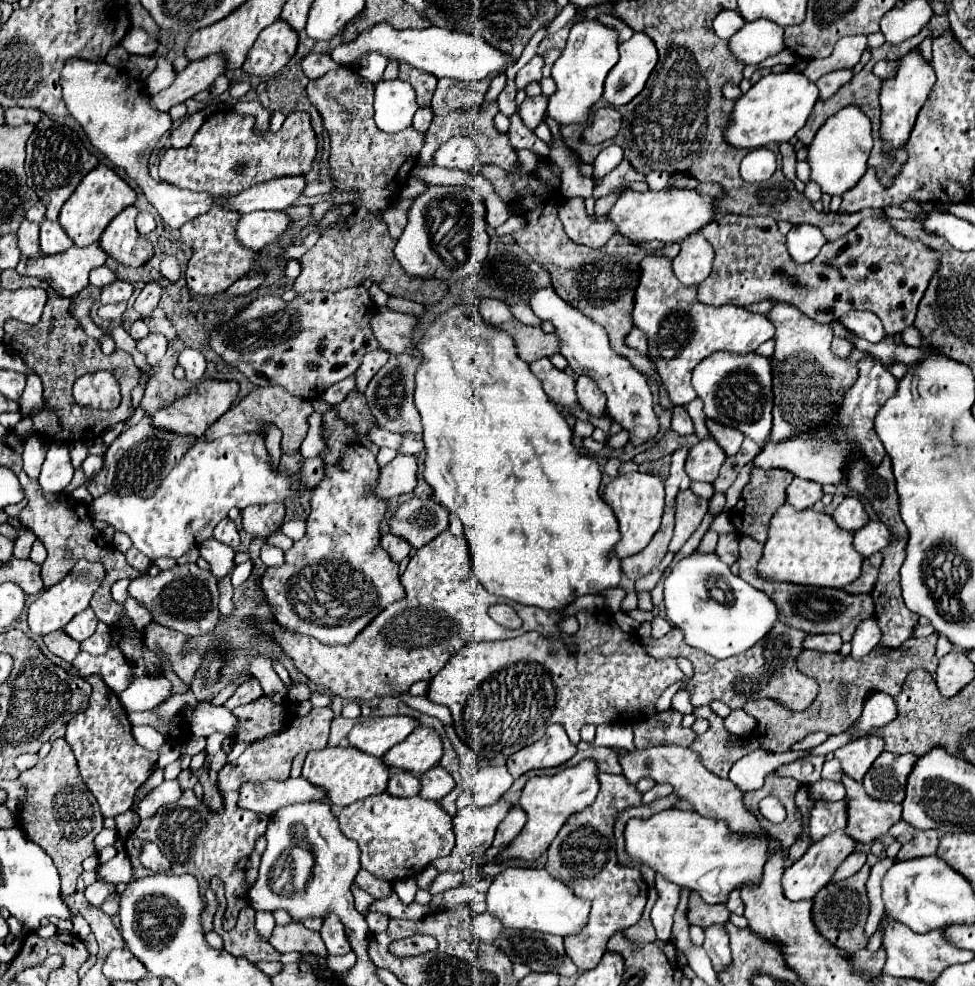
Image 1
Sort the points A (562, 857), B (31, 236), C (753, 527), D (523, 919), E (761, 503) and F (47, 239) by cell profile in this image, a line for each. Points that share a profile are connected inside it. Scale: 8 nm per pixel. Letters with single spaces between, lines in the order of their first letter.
A
B
C E
D
F

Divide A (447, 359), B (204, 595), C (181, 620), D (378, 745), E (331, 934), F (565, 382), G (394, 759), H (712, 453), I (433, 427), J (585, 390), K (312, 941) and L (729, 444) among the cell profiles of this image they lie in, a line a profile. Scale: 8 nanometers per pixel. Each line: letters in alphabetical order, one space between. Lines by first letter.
A I
B C
D
E
F
G
H
J
K
L

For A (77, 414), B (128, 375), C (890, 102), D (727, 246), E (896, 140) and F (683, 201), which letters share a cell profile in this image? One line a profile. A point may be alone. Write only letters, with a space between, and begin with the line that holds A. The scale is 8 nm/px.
A B
C E
D
F

